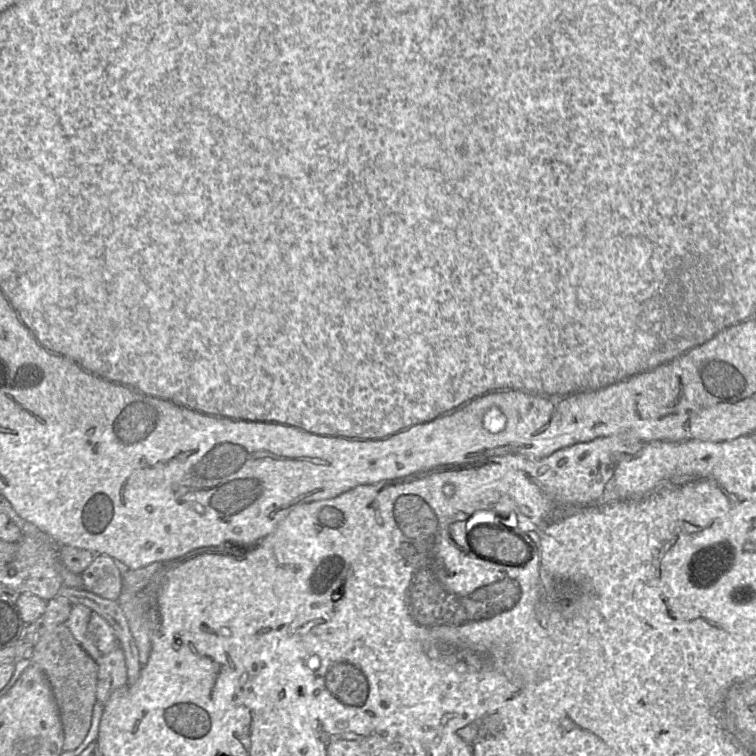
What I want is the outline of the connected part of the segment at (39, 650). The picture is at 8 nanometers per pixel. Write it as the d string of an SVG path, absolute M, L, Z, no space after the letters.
M65 623L48 629L41 636L32 649L30 661L41 668L51 685L63 726L63 751L76 749L91 726L93 707L97 701L97 662L81 647Z

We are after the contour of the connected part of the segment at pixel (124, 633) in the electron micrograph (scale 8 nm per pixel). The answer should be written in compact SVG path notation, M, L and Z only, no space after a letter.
M62 586L57 596L67 598L72 605L83 604L95 611L113 628L124 651L125 665L127 668L127 684L133 684L140 675L141 664L139 663L139 652L135 639L130 631L126 616L117 600L109 600L84 589Z

